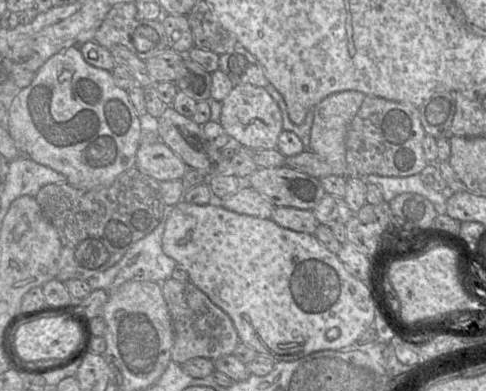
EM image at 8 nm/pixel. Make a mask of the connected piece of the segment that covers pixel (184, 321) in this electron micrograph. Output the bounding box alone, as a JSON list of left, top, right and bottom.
[161,278,239,364]

